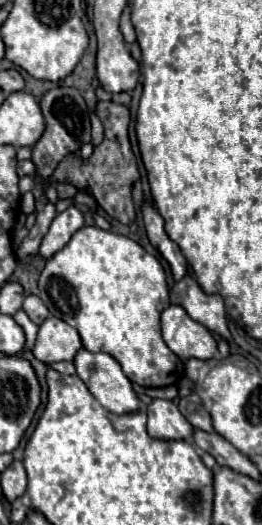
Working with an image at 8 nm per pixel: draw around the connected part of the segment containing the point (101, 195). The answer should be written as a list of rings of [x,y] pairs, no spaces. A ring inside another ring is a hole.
[[[99,101],[95,111],[97,111],[97,117],[101,119],[101,123],[105,127],[105,139],[101,141],[101,145],[97,145],[93,149],[93,155],[87,161],[77,157],[75,153],[69,153],[57,165],[53,179],[57,183],[71,183],[79,191],[93,195],[95,201],[99,203],[99,207],[103,207],[103,211],[109,217],[117,219],[123,225],[131,225],[131,223],[135,223],[135,205],[131,199],[131,187],[139,179],[139,169],[137,169],[135,155],[131,151],[129,133],[127,133],[129,109],[125,105],[119,105],[113,101]]]

